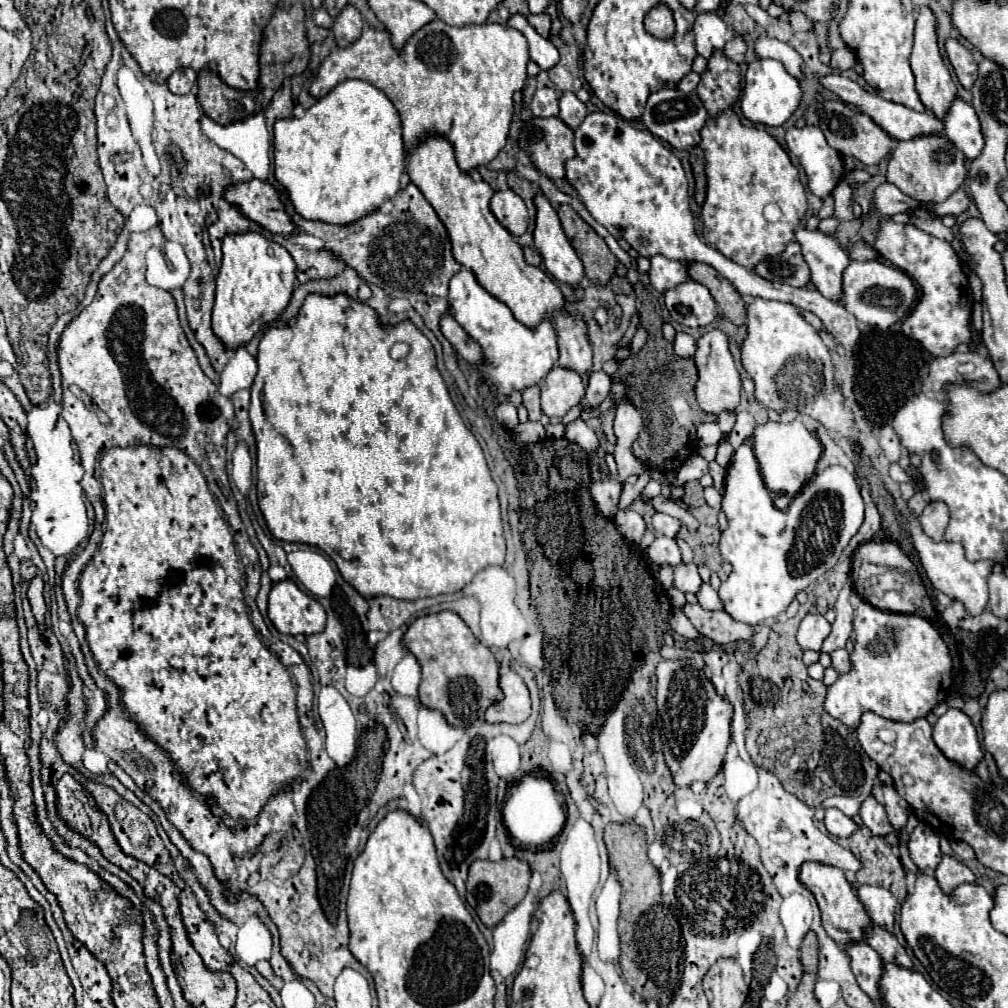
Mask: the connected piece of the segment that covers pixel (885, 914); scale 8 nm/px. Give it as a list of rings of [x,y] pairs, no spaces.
[[[863,885],[857,889],[859,901],[867,909],[869,917],[873,919],[875,925],[881,929],[893,933],[895,927],[895,907],[897,899],[893,899],[891,891],[885,891],[883,887],[873,887],[873,885]]]

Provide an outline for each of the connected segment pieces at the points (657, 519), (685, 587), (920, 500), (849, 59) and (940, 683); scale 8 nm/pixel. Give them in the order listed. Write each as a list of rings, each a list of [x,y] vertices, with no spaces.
[[[655,511],[653,513],[653,527],[657,533],[661,535],[667,535],[667,537],[675,537],[679,533],[679,527],[681,527],[681,521],[671,517],[671,515],[665,515],[665,513],[659,513]]]
[[[679,563],[675,567],[675,587],[683,593],[699,593],[701,587],[701,577],[697,573],[697,565],[691,563]]]
[[[917,491],[917,493],[909,499],[909,503],[907,503],[907,505],[909,505],[909,509],[913,509],[913,511],[915,511],[915,515],[919,515],[919,513],[929,505],[929,501],[925,499],[925,495],[923,495],[921,491]]]
[[[848,47],[835,50],[832,53],[829,66],[833,70],[848,70],[853,68],[856,63],[856,57],[853,52]]]
[[[861,601],[853,619],[855,647],[851,653],[851,671],[827,687],[825,711],[857,729],[861,715],[873,711],[879,717],[909,723],[927,717],[931,709],[945,701],[951,687],[951,655],[937,629],[919,615],[891,613]]]

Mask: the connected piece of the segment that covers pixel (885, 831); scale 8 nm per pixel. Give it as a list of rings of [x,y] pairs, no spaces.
[[[873,795],[863,801],[859,815],[861,815],[865,827],[869,827],[873,831],[873,835],[889,835],[893,831],[893,825],[887,819],[883,803],[879,803]]]

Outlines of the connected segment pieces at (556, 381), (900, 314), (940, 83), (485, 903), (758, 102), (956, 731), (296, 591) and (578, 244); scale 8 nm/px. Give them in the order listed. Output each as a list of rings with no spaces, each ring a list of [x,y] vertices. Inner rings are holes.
[[[553,367],[545,379],[539,383],[541,389],[541,409],[549,417],[563,417],[571,407],[575,407],[583,395],[585,385],[577,371],[565,367]]]
[[[851,261],[843,275],[843,297],[845,309],[855,315],[857,321],[879,329],[889,329],[911,313],[917,303],[919,289],[905,271],[893,265],[885,265],[883,261]]]
[[[923,5],[917,9],[917,25],[915,25],[915,45],[913,45],[913,55],[911,55],[911,67],[917,79],[917,93],[921,97],[921,101],[925,103],[927,109],[931,109],[939,119],[941,115],[945,115],[945,111],[949,109],[949,99],[953,99],[953,95],[957,95],[957,87],[949,75],[947,65],[941,59],[939,53],[939,45],[937,45],[937,21],[935,21],[935,13]]]
[[[517,857],[501,859],[501,861],[489,861],[489,859],[477,859],[469,865],[469,879],[467,879],[467,903],[477,911],[479,919],[493,929],[527,893],[529,887],[531,869],[527,861],[521,861]]]
[[[755,59],[749,63],[741,95],[741,111],[745,119],[767,127],[779,127],[793,115],[793,111],[799,107],[799,101],[801,101],[799,81],[791,77],[785,71],[785,67],[781,67],[781,63],[777,63],[775,59]]]
[[[949,709],[937,719],[933,725],[933,741],[941,747],[947,759],[953,759],[969,769],[975,769],[983,757],[977,729],[971,717],[967,717],[961,709]]]
[[[291,579],[275,583],[269,595],[269,619],[283,635],[313,635],[325,629],[325,609]]]
[[[561,205],[557,209],[561,225],[567,239],[575,247],[579,259],[585,265],[585,275],[595,285],[607,285],[615,273],[617,257],[609,251],[603,237],[599,237],[593,227],[589,227],[571,205]]]

